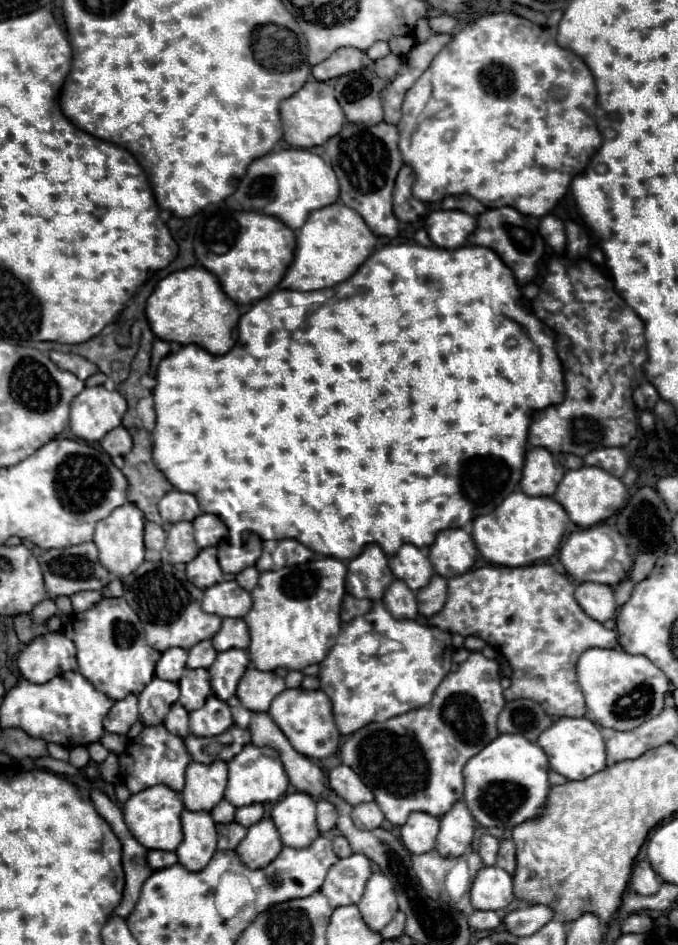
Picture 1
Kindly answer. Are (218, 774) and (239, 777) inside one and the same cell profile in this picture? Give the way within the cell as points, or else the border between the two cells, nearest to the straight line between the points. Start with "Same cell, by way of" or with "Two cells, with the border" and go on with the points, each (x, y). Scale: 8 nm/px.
Two cells, with the border (224, 800), (229, 777), (229, 769), (227, 762)

